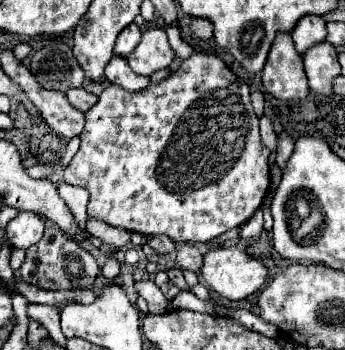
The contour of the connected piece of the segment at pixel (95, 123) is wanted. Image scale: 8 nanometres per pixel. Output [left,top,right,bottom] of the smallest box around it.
[64,52,270,242]

